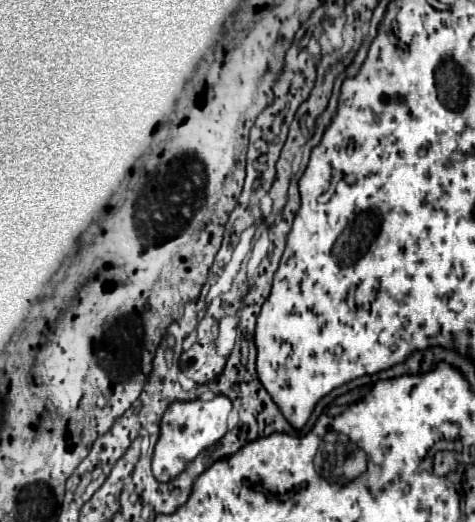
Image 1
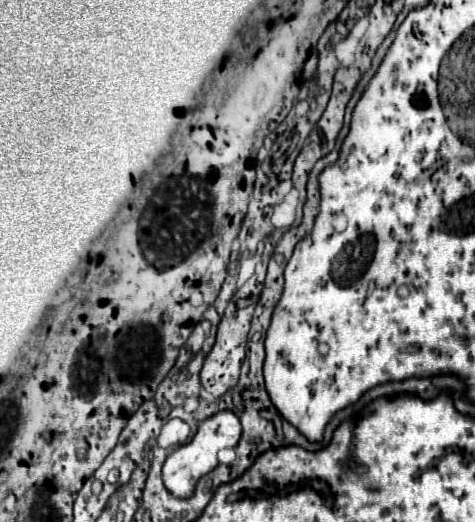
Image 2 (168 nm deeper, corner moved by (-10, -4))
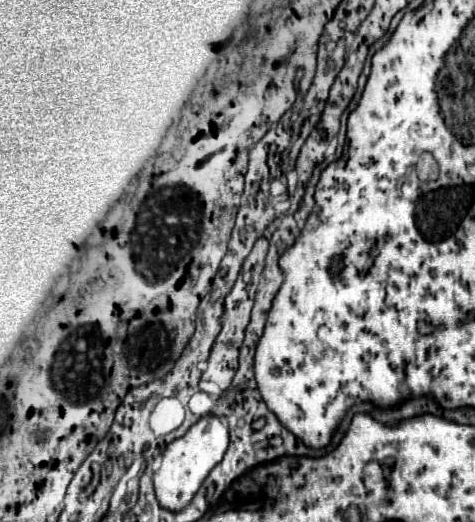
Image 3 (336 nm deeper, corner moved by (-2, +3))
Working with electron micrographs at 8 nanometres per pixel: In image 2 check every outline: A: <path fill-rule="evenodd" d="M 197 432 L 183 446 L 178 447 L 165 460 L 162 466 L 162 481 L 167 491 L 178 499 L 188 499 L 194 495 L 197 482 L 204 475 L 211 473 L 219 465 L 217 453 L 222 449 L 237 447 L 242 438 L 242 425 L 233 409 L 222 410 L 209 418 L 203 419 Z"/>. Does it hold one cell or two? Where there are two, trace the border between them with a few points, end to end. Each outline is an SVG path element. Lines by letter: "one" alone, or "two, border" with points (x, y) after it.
A: one

